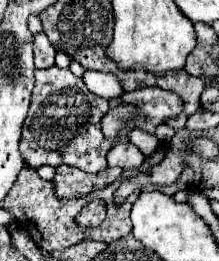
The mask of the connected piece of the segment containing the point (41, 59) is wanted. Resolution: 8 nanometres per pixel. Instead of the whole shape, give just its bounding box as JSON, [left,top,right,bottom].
[34,33,56,69]

